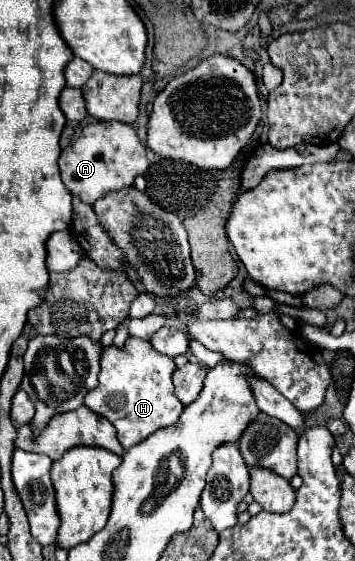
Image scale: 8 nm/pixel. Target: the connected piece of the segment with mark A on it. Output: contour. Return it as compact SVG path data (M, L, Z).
M96 121L86 125L82 135L70 147L62 149L58 165L66 189L88 205L94 205L94 201L110 191L134 185L134 179L148 171L146 147L140 143L132 125L118 121Z

